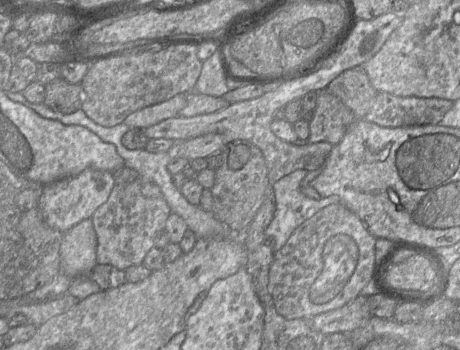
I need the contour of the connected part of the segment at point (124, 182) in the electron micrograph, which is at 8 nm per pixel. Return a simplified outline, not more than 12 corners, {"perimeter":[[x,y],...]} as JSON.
{"perimeter":[[136,170],[92,215],[97,264],[141,265],[171,214]]}

